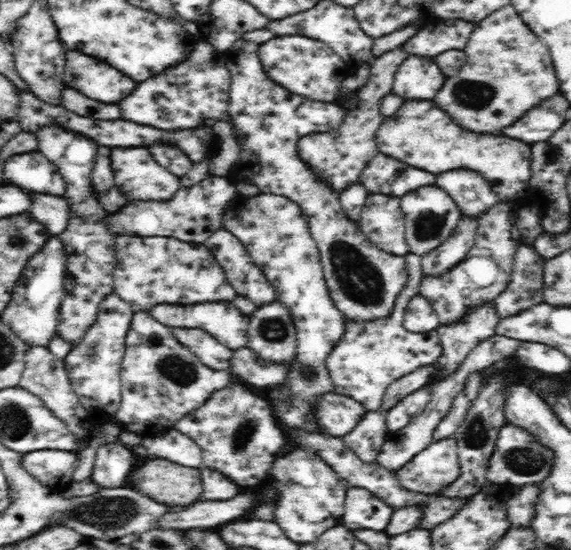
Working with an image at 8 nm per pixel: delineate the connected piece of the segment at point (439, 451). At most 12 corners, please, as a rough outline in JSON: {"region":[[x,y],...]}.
{"region":[[455,437],[433,441],[395,473],[437,494],[460,477]]}

